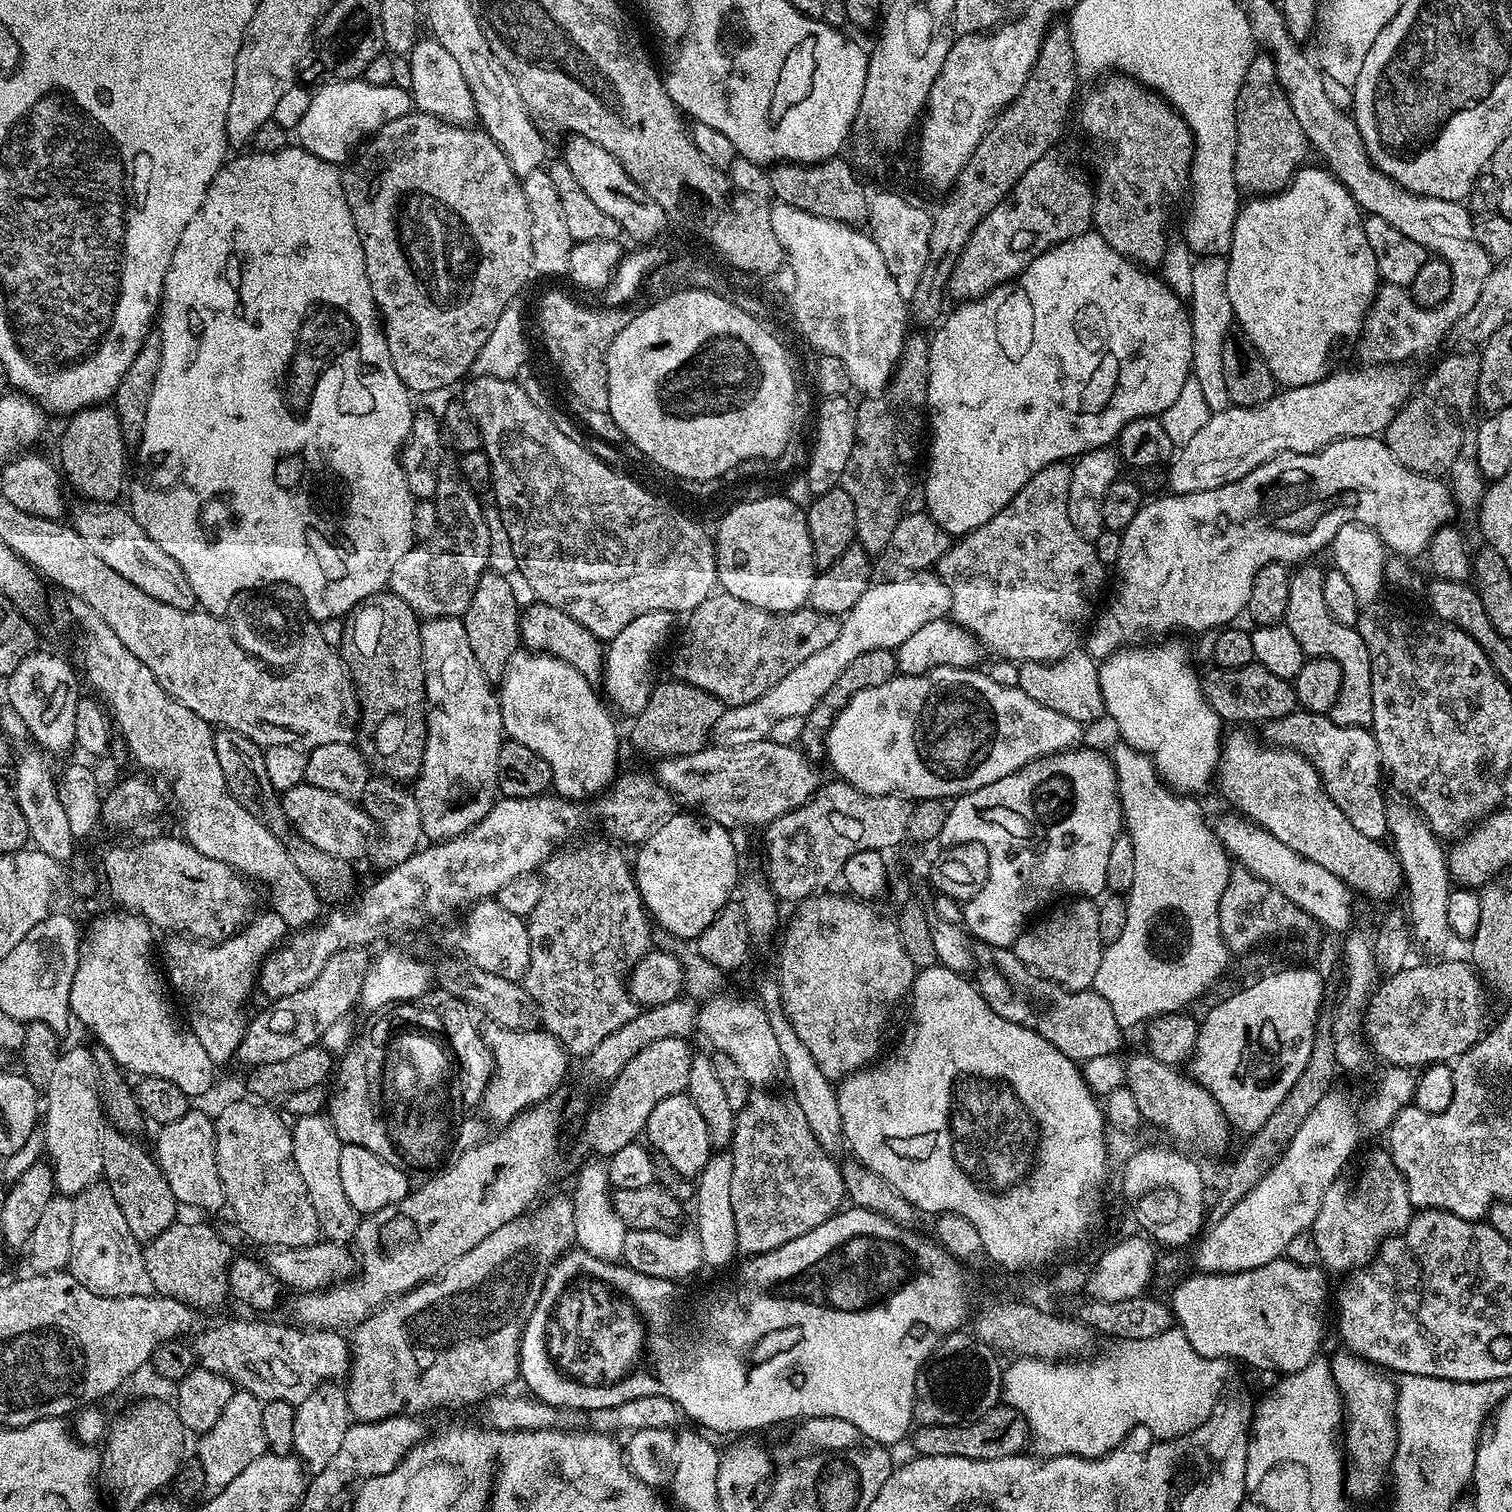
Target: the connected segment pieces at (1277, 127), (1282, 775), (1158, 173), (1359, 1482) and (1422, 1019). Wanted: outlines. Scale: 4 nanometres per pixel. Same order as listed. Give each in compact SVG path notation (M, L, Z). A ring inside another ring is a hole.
M1253 55L1248 62L1246 78L1242 78L1236 103L1234 182L1237 188L1244 194L1249 192L1247 195L1252 198L1280 192L1307 161L1304 159L1308 152L1310 154L1308 139L1302 126L1298 126L1298 118L1294 118L1294 110L1290 110L1271 56Z
M1232 730L1223 737L1220 749L1218 784L1220 792L1245 820L1265 828L1278 842L1298 850L1302 858L1326 866L1330 874L1357 893L1372 900L1388 900L1401 895L1404 871L1391 847L1383 848L1379 839L1362 834L1354 822L1326 794L1324 782L1314 766L1295 748L1265 746L1248 730Z
M1108 74L1101 80L1104 81L1097 88L1090 89L1085 96L1083 93L1078 100L1080 128L1096 143L1092 222L1095 231L1114 251L1144 265L1148 256L1152 256L1152 244L1148 240L1156 240L1156 252L1164 252L1166 233L1160 228L1160 204L1170 204L1172 196L1185 191L1196 142L1190 126L1152 89L1123 74Z
M1340 1350L1330 1363L1344 1405L1342 1448L1351 1464L1346 1472L1346 1492L1353 1501L1372 1500L1383 1484L1385 1487L1396 1453L1396 1384L1387 1371L1347 1350Z
M1440 960L1437 964L1414 964L1398 970L1398 974L1381 979L1366 1005L1366 1043L1369 1049L1375 1055L1377 1052L1385 1060L1385 1065L1413 1070L1419 1066L1455 1061L1467 1048L1476 1044L1486 1028L1486 988L1471 963Z

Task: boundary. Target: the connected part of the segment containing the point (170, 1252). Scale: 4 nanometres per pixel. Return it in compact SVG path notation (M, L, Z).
M174 1223L166 1230L162 1230L158 1238L147 1241L143 1245L143 1254L146 1270L149 1271L155 1291L159 1295L190 1304L196 1310L212 1308L215 1304L222 1303L224 1299L229 1299L229 1268L234 1259L234 1251L232 1252L231 1246L210 1225Z

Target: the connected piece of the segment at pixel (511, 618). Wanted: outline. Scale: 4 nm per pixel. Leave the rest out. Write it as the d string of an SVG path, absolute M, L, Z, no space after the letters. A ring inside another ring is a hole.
M486 571L474 590L474 598L464 611L463 622L466 626L466 639L470 641L470 650L474 650L474 658L478 658L478 666L482 666L482 674L493 682L504 679L504 672L509 662L521 647L520 613L522 604L516 601L516 592L512 589L513 581L507 576L494 571Z

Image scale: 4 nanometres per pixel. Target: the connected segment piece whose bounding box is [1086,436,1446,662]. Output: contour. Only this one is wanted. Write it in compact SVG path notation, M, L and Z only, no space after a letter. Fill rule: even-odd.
M1345 436L1343 440L1335 440L1334 443L1327 444L1316 452L1307 452L1306 454L1283 452L1281 456L1275 456L1273 460L1267 460L1262 466L1250 470L1250 474L1246 474L1226 486L1218 486L1214 490L1202 490L1201 492L1182 494L1181 496L1175 494L1163 495L1158 497L1157 500L1149 499L1141 504L1138 514L1134 514L1134 522L1130 522L1130 526L1126 526L1124 531L1120 533L1122 554L1118 554L1118 562L1114 566L1114 572L1116 572L1117 578L1120 579L1120 585L1116 588L1116 600L1110 601L1108 605L1105 603L1099 609L1098 615L1086 636L1086 644L1088 640L1086 651L1097 662L1105 660L1110 654L1117 652L1119 648L1132 646L1143 641L1140 639L1144 635L1164 638L1169 634L1180 634L1183 628L1188 632L1203 634L1231 625L1235 621L1232 619L1239 612L1241 615L1248 607L1250 590L1254 586L1254 578L1258 574L1258 570L1262 570L1262 566L1270 563L1289 563L1288 544L1292 544L1293 550L1298 555L1308 556L1304 558L1312 558L1315 557L1312 556L1315 552L1320 552L1323 548L1325 551L1331 545L1334 534L1338 534L1338 530L1342 530L1342 526L1360 524L1363 528L1370 528L1373 532L1376 532L1384 541L1385 549L1392 551L1393 548L1396 551L1393 553L1397 557L1409 558L1408 556L1416 556L1419 552L1421 555L1427 549L1430 538L1446 524L1446 520L1444 520L1445 481L1422 472L1412 472L1406 466L1402 466L1396 461L1394 454L1388 449L1383 439L1376 436Z

